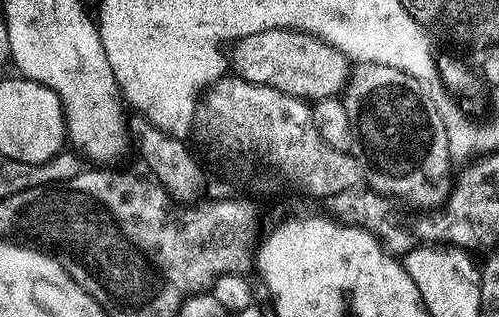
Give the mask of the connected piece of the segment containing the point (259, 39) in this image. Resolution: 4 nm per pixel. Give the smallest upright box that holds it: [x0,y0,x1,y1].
[229,29,352,103]

